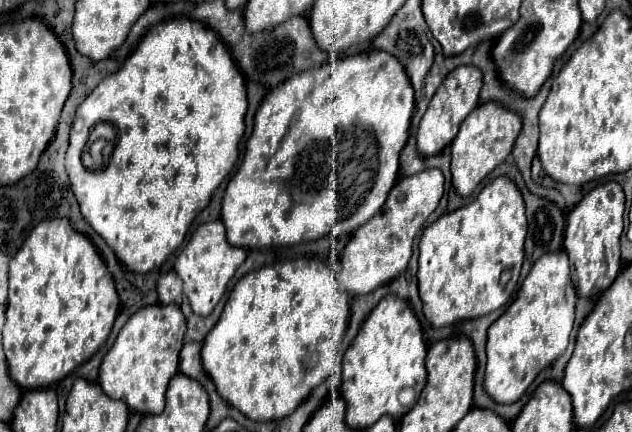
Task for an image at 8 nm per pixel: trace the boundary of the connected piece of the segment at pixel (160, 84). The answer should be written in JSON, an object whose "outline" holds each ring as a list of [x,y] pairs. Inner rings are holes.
{"outline":[[[188,18],[152,26],[124,66],[106,76],[80,104],[66,152],[70,186],[84,220],[102,236],[130,272],[144,274],[160,266],[184,242],[192,220],[208,206],[212,192],[230,174],[238,158],[246,106],[244,78],[228,48],[208,26]],[[98,122],[110,122],[118,134],[118,142],[108,166],[92,172],[82,166],[80,156],[90,130]]]}

